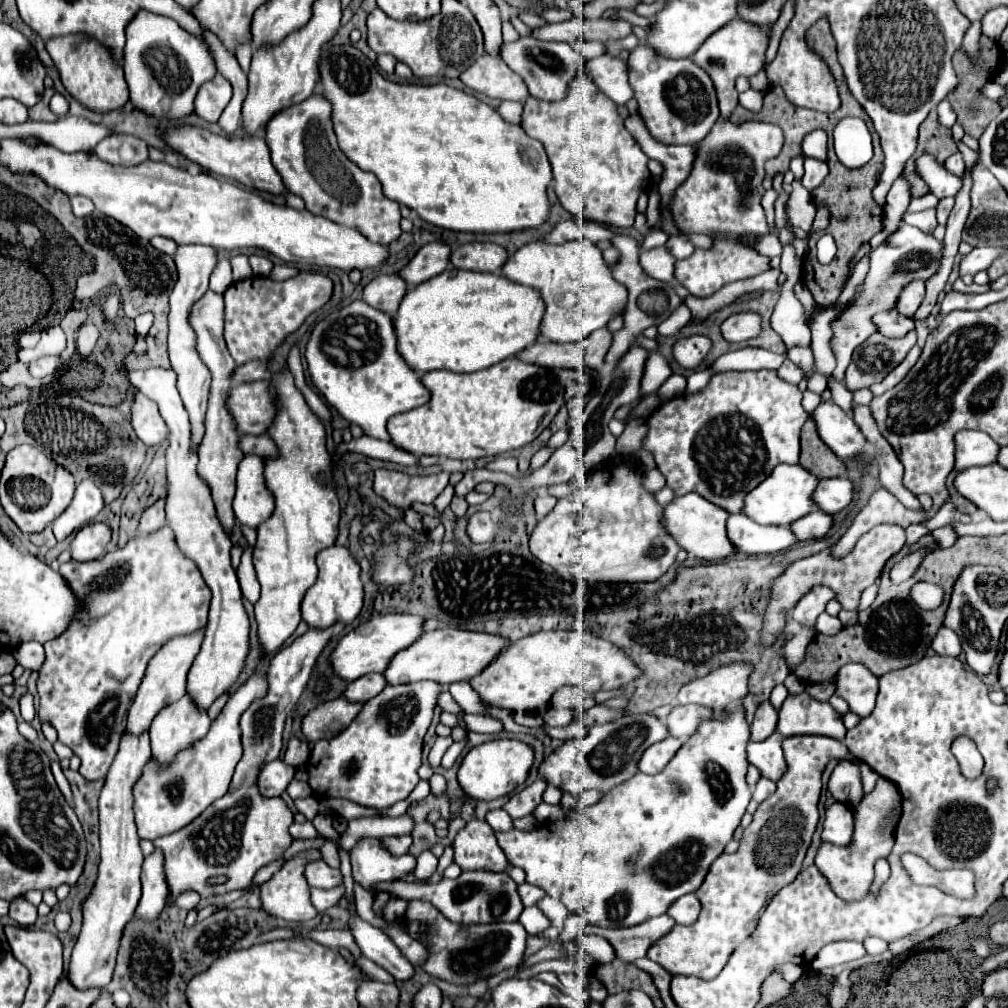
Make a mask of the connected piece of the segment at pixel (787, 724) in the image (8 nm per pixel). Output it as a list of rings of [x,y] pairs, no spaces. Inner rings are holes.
[[[808,692],[788,696],[778,714],[778,732],[784,736],[822,734],[838,740],[844,740],[846,736],[842,714],[838,714],[828,702],[812,698]]]

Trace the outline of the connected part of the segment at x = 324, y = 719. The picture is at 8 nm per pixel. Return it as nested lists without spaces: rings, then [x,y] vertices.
[[[338,698],[332,702],[324,702],[302,720],[302,732],[310,742],[322,740],[322,738],[334,738],[340,734],[350,722],[358,716],[358,710],[362,710],[360,702],[350,702],[346,698]]]

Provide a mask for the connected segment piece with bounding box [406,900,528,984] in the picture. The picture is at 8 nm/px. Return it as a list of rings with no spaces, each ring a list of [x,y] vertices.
[[[410,900],[406,918],[430,924],[434,928],[434,932],[430,934],[428,960],[422,966],[432,978],[444,978],[448,982],[468,984],[478,978],[494,976],[502,970],[520,966],[524,962],[524,948],[528,934],[520,922],[456,926],[450,920],[446,920],[432,904],[420,900]]]

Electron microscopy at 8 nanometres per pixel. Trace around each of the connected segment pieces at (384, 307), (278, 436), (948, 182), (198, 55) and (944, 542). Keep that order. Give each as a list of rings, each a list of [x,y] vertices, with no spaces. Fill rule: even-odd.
[[[380,274],[364,288],[362,300],[368,302],[370,306],[376,306],[378,310],[394,316],[398,312],[402,298],[406,296],[406,290],[408,290],[408,286],[398,274],[390,274],[390,276]]]
[[[288,370],[274,376],[272,388],[278,392],[280,412],[268,434],[278,444],[282,454],[266,460],[264,476],[276,498],[276,510],[258,526],[258,542],[254,546],[254,568],[262,586],[254,612],[262,648],[270,654],[274,654],[284,640],[294,634],[298,622],[302,620],[300,602],[318,576],[316,554],[334,546],[340,522],[336,492],[330,486],[324,488],[316,478],[322,470],[330,470],[330,454],[326,450],[326,432],[322,422],[308,408]]]
[[[924,152],[916,160],[916,174],[928,184],[930,192],[936,198],[946,198],[946,196],[956,196],[962,182],[958,176],[950,174],[944,164],[940,164],[934,154]]]
[[[148,10],[138,14],[126,26],[124,74],[130,88],[130,102],[156,118],[186,118],[194,112],[198,88],[214,78],[216,66],[204,44],[186,32],[176,20]]]
[[[944,526],[944,528],[934,530],[934,538],[938,540],[938,546],[940,546],[940,548],[948,548],[948,546],[952,546],[952,544],[956,542],[958,536],[954,534],[952,526]]]

